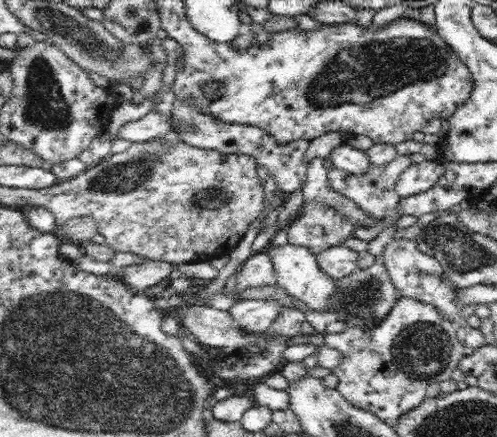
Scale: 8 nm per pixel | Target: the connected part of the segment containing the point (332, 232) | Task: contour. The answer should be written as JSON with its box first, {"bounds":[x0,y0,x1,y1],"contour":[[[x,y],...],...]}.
{"bounds":[285,201,358,256],"contour":[[[304,201],[299,215],[293,218],[285,228],[289,244],[309,248],[309,251],[317,256],[329,248],[343,245],[348,239],[353,239],[358,222],[343,215],[337,207],[332,207],[319,201]]]}

